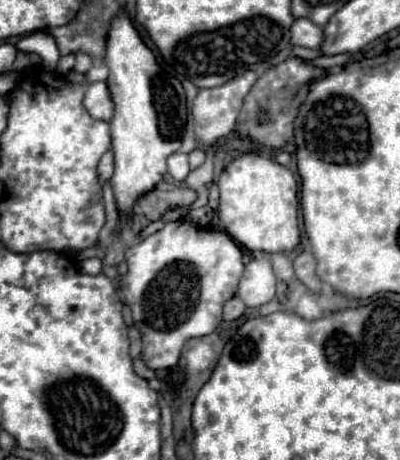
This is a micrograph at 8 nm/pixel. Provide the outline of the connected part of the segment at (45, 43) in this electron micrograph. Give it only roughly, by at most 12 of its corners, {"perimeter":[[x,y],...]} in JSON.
{"perimeter":[[35,32],[17,42],[23,52],[43,58],[43,68],[55,72],[57,42],[51,34]]}

